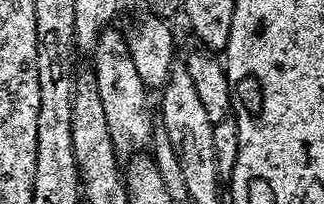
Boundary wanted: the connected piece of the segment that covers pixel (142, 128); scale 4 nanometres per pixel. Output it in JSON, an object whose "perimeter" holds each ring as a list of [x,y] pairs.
{"perimeter":[[[106,27],[97,37],[97,45],[93,52],[93,70],[115,152],[119,157],[130,157],[146,152],[151,147],[153,107],[152,104],[151,107],[147,104],[149,89],[143,84],[137,74],[137,68],[133,65],[133,57],[127,48],[126,34],[122,30],[118,31],[117,27]]]}

